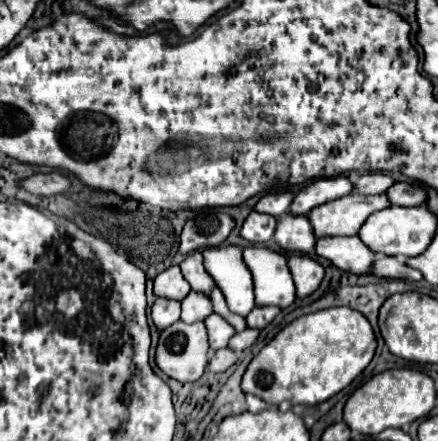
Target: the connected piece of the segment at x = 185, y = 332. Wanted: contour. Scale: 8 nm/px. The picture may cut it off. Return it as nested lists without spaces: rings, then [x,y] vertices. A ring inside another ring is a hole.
[[[182,319],[172,323],[172,327],[164,329],[160,333],[160,341],[156,347],[156,365],[172,379],[182,383],[194,383],[204,375],[204,369],[208,365],[208,335],[206,325],[200,323],[184,323]]]

